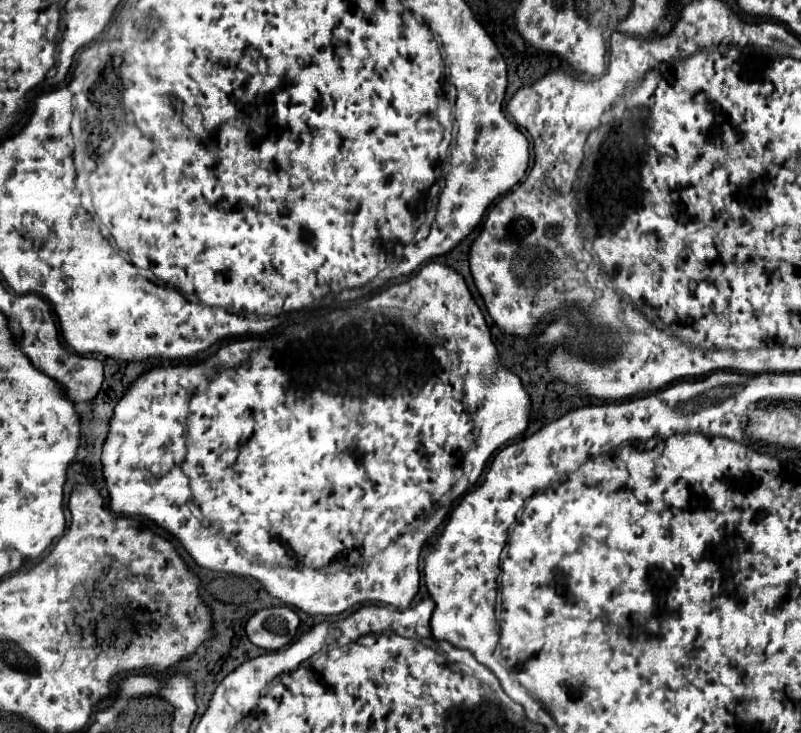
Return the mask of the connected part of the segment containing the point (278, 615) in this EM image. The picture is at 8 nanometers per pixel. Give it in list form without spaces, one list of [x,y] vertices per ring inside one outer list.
[[[270,607],[254,613],[246,623],[248,639],[266,649],[278,651],[288,647],[298,633],[300,617],[290,607]]]

